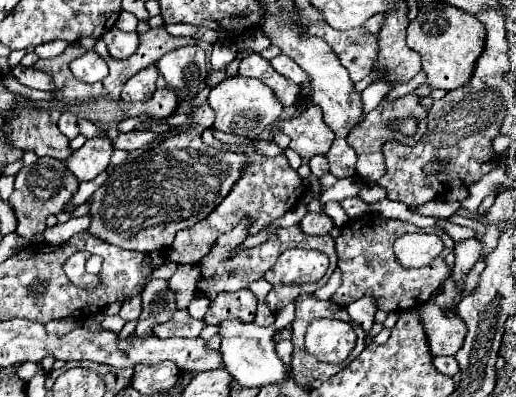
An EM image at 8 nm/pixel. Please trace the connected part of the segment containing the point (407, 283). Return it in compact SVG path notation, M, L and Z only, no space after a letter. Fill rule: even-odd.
M350 220L343 228L341 228L341 236L335 240L335 248L337 248L337 256L339 256L339 268L343 270L343 284L341 288L331 296L331 300L335 304L341 304L341 306L347 306L351 304L353 300L359 300L361 296L373 296L377 300L377 306L381 310L387 310L387 312L401 312L401 310L409 310L409 308L419 308L421 304L425 304L429 300L429 296L443 284L443 280L449 276L449 268L447 264L443 262L445 256L449 252L453 252L453 240L451 236L447 234L441 228L427 228L421 229L409 222L400 220L383 220L382 222L368 221L363 224L363 220ZM415 232L433 232L441 236L443 240L444 248L441 252L441 256L437 256L429 266L425 268L417 268L417 270L407 270L403 268L401 264L397 264L395 256L393 256L393 242L395 238L399 238L401 234L405 233L415 233Z

